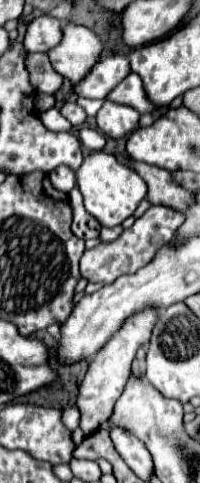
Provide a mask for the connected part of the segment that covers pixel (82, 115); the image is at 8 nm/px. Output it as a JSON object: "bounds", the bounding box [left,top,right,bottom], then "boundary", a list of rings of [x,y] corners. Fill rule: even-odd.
{"bounds":[62,102,86,126],"boundary":[[[66,102],[62,108],[62,116],[70,120],[72,126],[82,126],[86,122],[86,112],[76,104],[76,102]]]}

